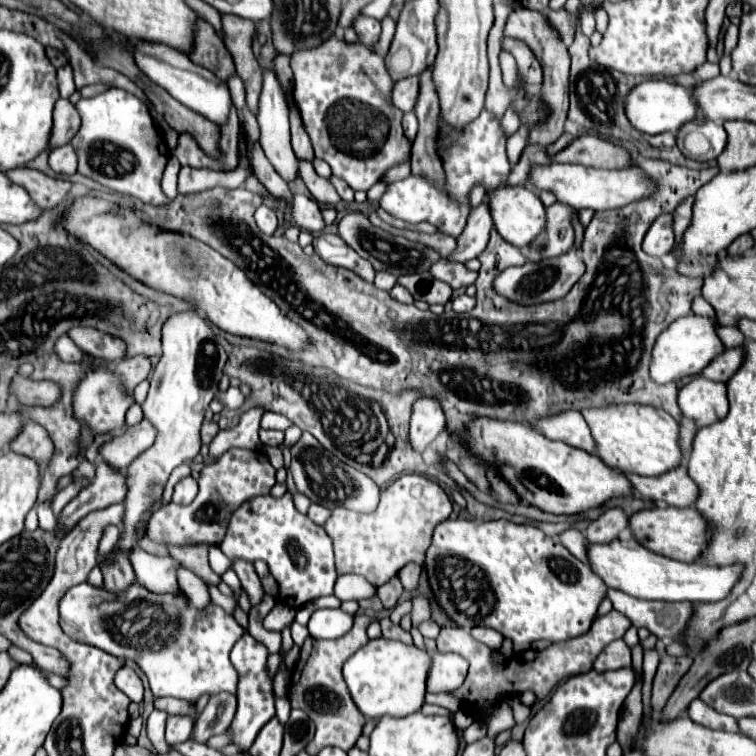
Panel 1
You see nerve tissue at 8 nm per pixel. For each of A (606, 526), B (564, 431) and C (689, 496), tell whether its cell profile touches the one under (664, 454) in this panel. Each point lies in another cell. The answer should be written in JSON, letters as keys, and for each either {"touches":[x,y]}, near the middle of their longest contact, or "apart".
{"A":"apart","B":{"touches":[590,431]},"C":{"touches":[655,476]}}

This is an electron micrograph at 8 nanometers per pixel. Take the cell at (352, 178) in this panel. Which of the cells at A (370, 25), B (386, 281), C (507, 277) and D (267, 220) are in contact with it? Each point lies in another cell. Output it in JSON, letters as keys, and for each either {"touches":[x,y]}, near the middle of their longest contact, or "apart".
{"A":{"touches":[362,43]},"B":"apart","C":"apart","D":"apart"}

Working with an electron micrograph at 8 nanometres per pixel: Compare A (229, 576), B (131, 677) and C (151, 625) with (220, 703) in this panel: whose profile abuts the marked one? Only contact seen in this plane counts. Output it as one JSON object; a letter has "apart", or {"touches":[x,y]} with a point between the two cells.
{"A":"apart","B":"apart","C":{"touches":[226,692]}}

